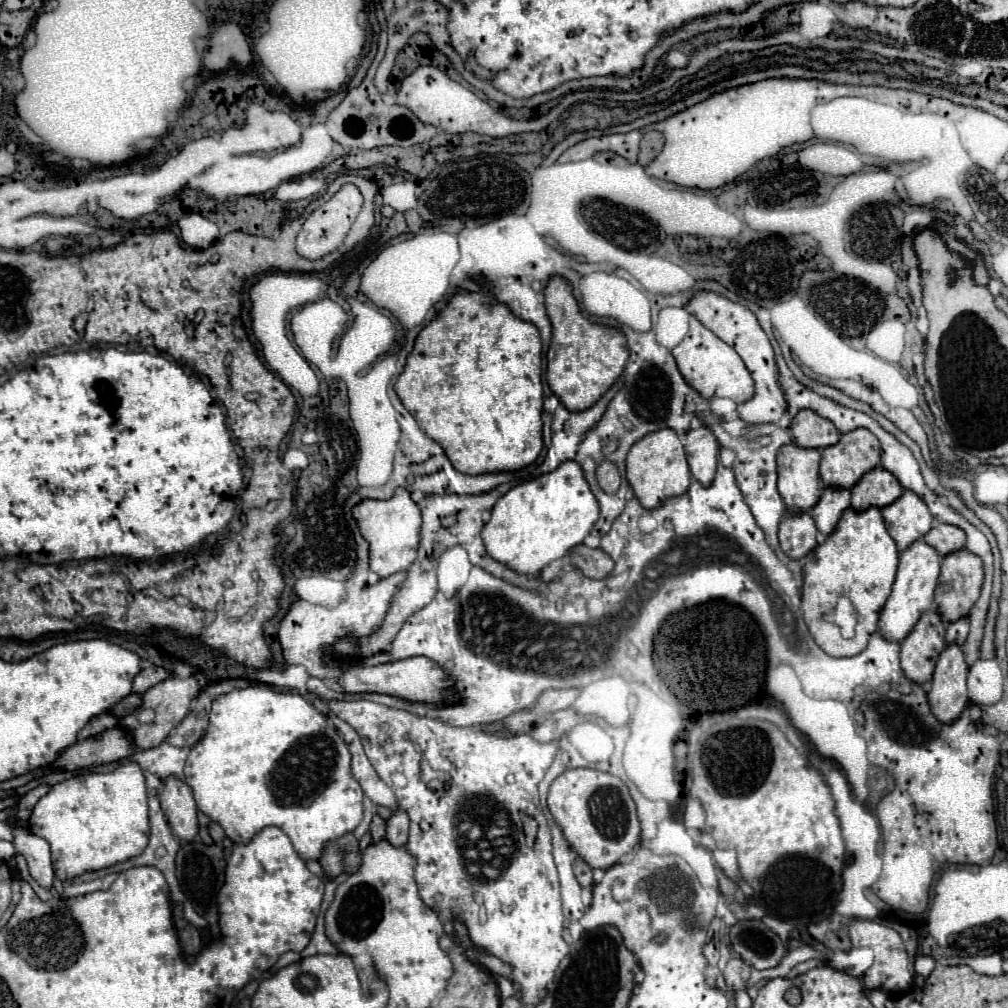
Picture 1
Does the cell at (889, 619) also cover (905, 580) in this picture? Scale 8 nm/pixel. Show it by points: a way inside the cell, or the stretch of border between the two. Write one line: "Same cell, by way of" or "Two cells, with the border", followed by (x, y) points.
Same cell, by way of (902, 614), (902, 599)

